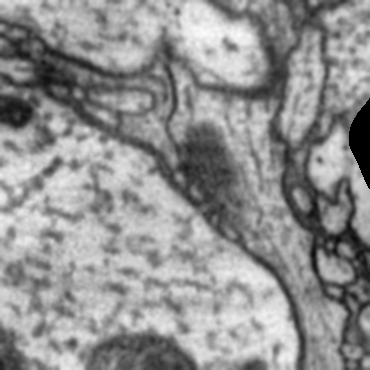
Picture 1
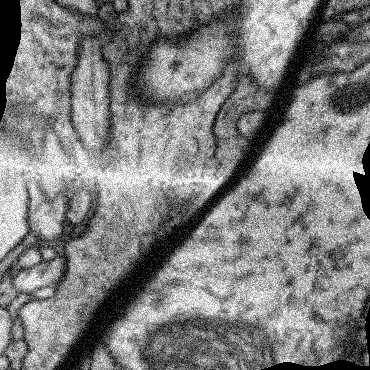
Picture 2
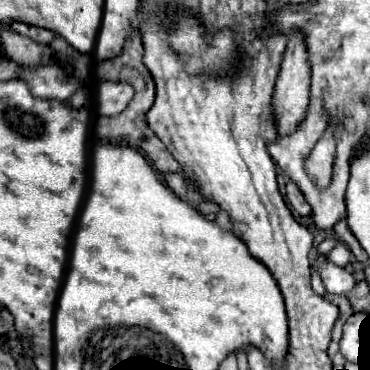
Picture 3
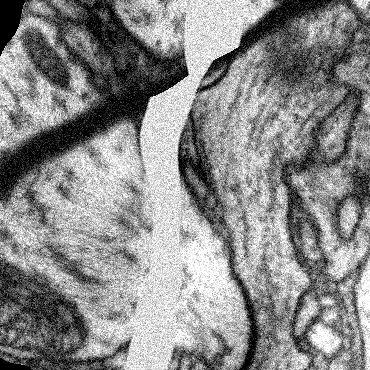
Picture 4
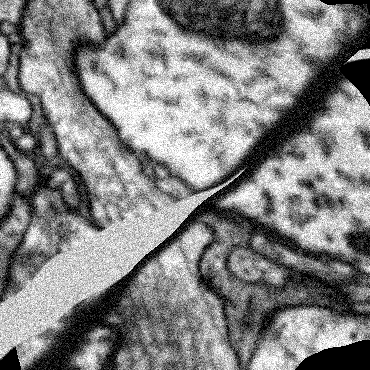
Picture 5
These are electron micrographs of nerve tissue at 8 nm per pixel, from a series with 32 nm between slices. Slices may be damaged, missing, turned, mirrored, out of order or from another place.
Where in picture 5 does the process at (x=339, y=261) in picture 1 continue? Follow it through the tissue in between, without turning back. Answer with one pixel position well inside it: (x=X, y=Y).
(x=10, y=108)

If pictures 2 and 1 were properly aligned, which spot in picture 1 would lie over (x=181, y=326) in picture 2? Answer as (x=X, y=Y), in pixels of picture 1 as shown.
(x=166, y=346)

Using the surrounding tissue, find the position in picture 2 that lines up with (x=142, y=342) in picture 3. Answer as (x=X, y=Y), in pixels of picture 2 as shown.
(x=198, y=334)

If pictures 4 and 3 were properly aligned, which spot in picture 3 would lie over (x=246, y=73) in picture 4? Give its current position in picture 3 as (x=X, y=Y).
(x=176, y=80)

